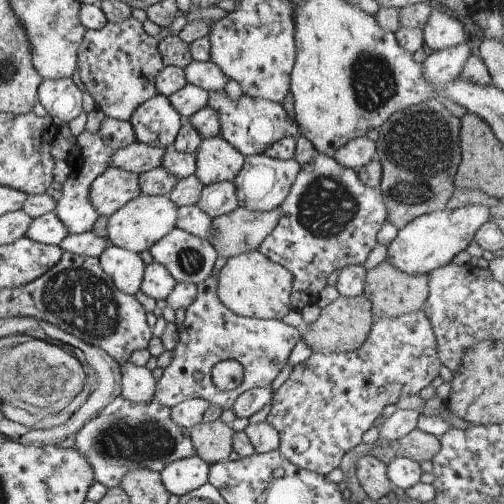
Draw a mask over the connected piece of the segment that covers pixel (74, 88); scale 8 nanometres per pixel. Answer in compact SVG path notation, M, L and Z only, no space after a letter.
M72 77L43 79L37 90L37 99L48 115L60 123L70 123L82 110L82 91Z

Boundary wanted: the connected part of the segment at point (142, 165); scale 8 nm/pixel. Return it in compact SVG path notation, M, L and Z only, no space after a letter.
M136 140L127 147L116 149L112 153L110 166L139 175L160 167L165 152Z

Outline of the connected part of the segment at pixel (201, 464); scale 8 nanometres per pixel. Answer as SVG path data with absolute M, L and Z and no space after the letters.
M198 455L189 456L167 464L160 474L166 490L181 497L208 485L209 464Z

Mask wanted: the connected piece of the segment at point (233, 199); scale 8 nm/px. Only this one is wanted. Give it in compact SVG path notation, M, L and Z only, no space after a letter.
M222 181L203 186L196 205L211 219L230 214L239 206L235 184Z

